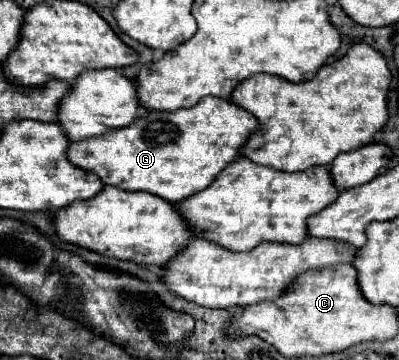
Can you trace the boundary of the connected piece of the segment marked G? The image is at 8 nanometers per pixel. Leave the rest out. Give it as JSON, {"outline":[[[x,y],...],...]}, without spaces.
{"outline":[[[207,97],[193,107],[181,107],[173,113],[151,111],[129,127],[75,141],[67,149],[67,159],[79,169],[95,173],[103,185],[147,191],[169,203],[179,203],[209,187],[233,157],[241,155],[241,145],[255,129],[257,121],[235,103]]]}

